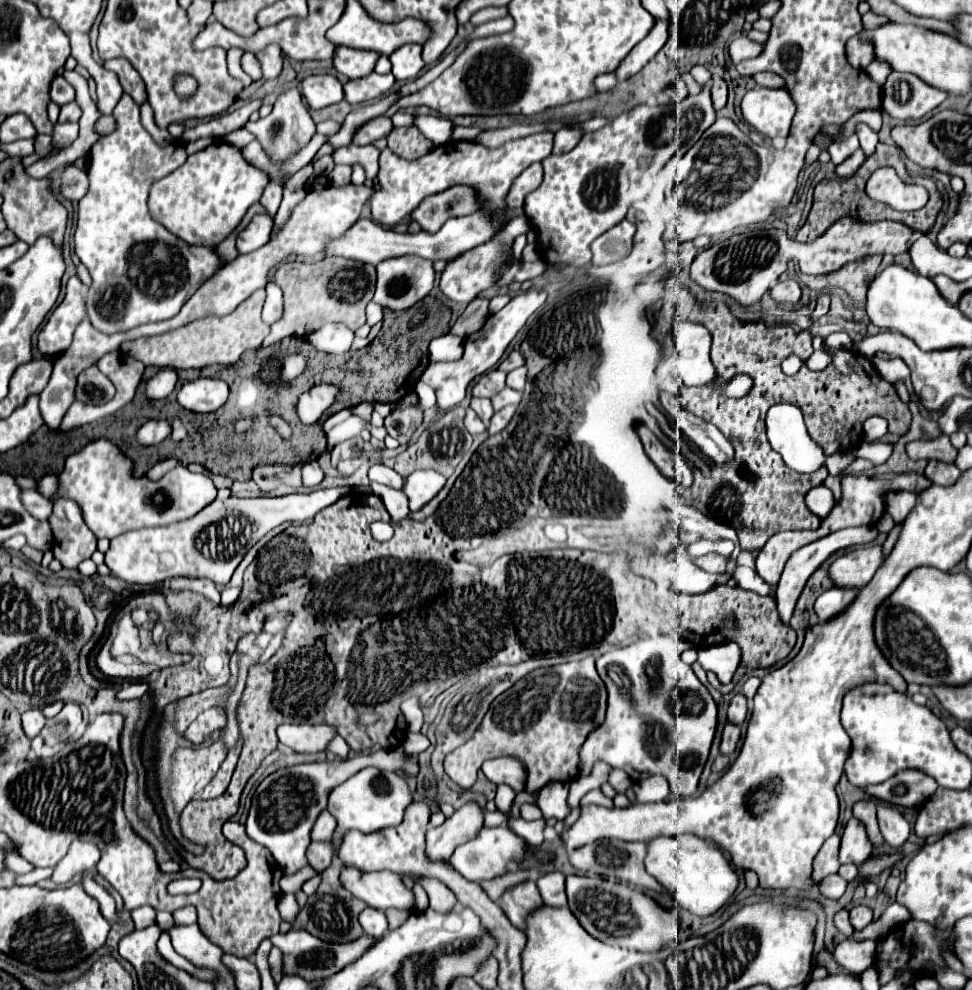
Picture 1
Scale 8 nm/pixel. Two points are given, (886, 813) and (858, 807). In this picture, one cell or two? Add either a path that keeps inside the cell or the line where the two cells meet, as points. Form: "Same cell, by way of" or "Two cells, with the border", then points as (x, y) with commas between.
Two cells, with the border (875, 800), (877, 822), (879, 825), (879, 830), (883, 835), (884, 842)

